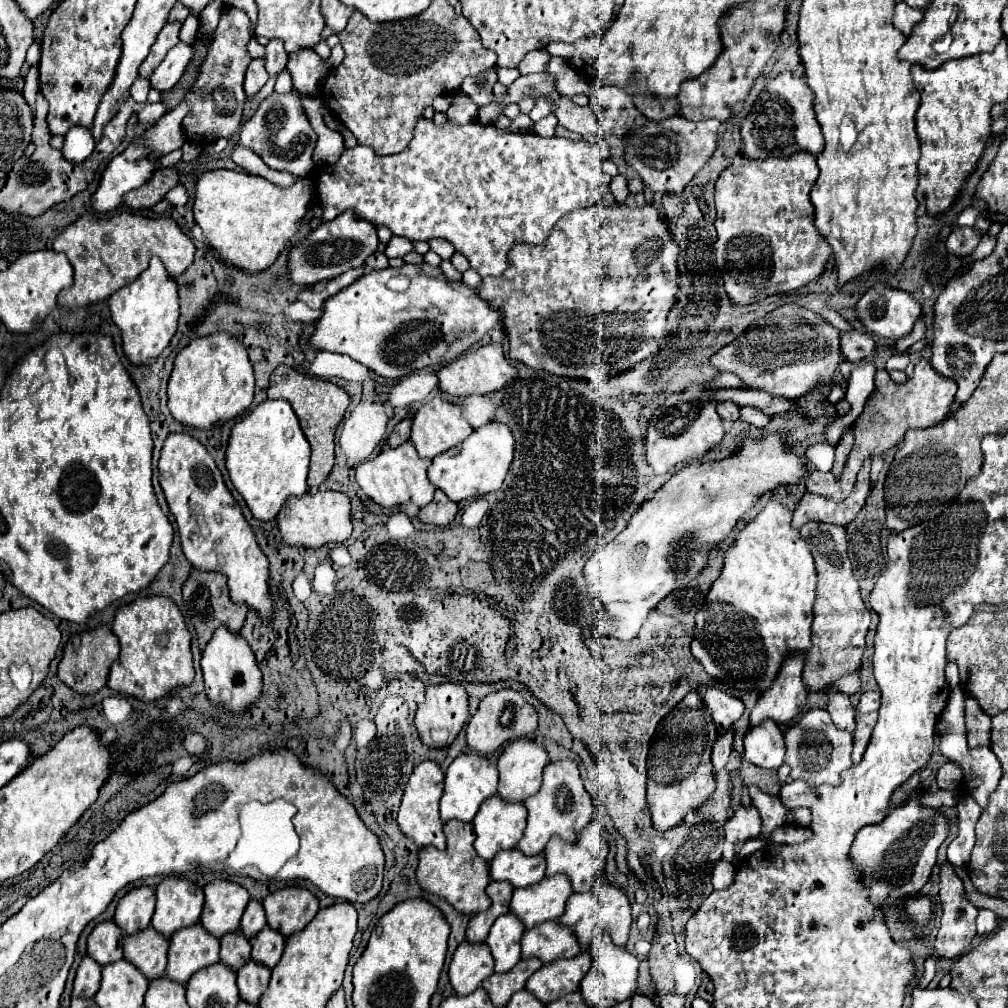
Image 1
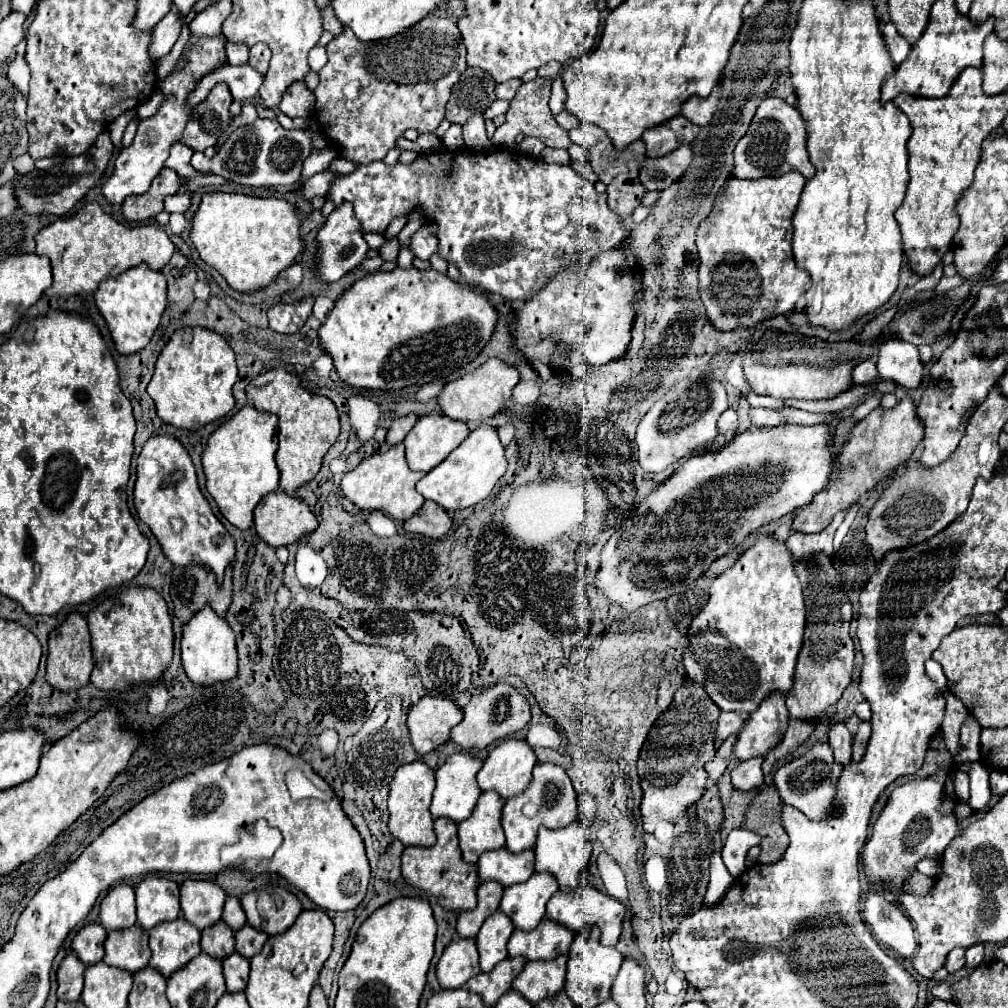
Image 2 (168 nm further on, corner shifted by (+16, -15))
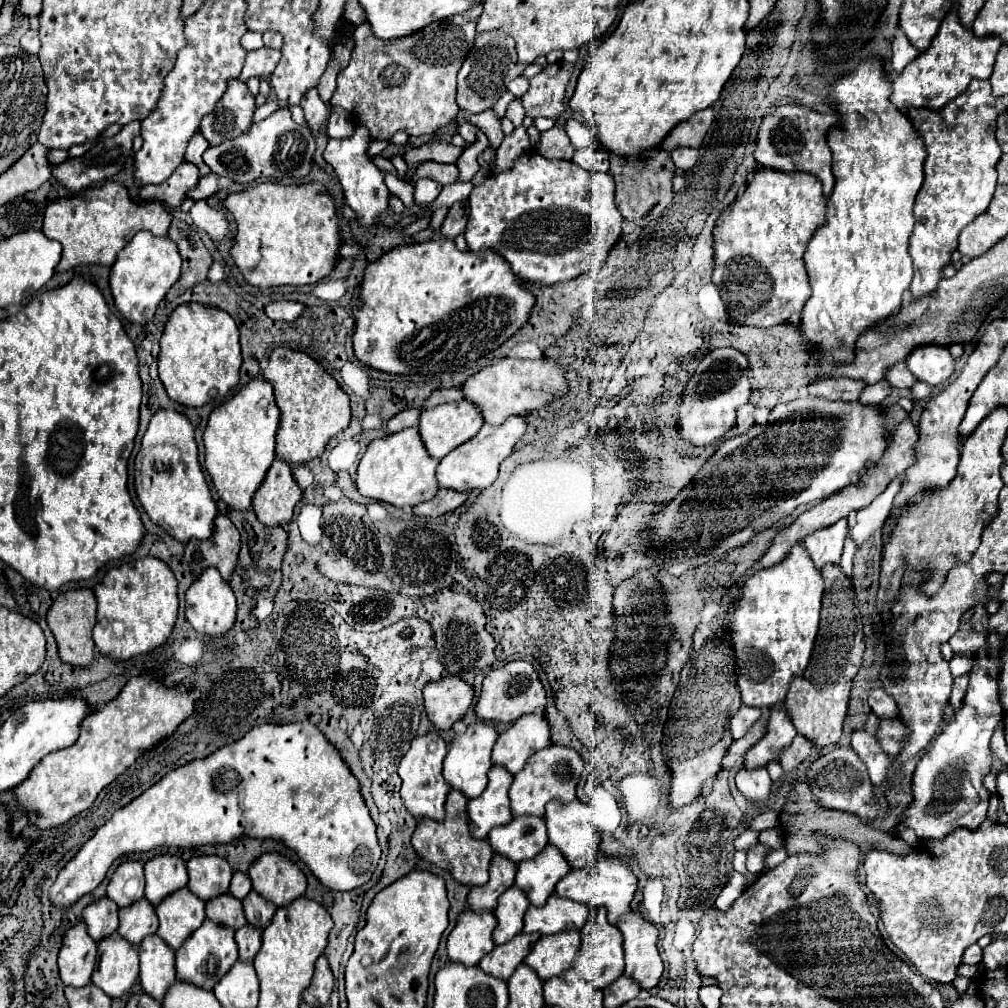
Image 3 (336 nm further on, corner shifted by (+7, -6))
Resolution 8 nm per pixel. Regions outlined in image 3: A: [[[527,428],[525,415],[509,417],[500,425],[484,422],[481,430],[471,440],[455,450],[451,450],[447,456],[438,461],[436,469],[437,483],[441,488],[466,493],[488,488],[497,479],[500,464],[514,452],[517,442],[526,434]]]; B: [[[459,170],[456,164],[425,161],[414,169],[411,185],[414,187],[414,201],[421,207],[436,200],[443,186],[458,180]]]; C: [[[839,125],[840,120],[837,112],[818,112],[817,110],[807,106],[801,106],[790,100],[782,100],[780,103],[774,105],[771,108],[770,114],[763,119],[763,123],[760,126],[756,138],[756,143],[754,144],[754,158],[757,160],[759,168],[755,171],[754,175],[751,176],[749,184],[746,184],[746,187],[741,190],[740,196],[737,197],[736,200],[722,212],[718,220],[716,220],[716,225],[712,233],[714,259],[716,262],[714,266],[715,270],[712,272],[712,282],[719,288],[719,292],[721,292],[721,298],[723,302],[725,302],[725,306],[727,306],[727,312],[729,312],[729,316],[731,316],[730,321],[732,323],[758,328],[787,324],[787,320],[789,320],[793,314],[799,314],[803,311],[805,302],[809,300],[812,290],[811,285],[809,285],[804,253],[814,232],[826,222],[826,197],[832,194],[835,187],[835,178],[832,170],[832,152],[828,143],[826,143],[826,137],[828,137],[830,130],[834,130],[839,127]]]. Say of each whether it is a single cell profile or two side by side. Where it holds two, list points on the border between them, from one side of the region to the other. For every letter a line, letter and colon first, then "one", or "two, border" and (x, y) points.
A: one
B: two, border (413, 181), (419, 177), (428, 177), (434, 179), (441, 187)
C: two, border (759, 167), (811, 173), (820, 182), (822, 192), (826, 196)

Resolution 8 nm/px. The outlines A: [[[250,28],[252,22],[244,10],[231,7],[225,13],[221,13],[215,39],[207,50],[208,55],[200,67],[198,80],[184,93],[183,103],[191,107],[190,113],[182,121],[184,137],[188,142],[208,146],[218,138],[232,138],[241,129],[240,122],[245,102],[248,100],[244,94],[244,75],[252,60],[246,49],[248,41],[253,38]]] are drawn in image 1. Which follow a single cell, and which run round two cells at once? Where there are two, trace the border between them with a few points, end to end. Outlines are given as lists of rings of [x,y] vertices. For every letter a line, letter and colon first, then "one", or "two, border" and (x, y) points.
A: one

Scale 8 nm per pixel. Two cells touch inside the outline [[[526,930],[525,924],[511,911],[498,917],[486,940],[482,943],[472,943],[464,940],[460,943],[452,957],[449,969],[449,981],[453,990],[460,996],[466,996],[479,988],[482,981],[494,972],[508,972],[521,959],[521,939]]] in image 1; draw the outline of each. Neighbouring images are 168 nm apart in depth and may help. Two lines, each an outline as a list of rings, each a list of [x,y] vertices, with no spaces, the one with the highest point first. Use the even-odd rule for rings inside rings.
[[[511,911],[498,917],[486,938],[495,960],[495,972],[508,972],[521,959],[521,939],[525,924]]]
[[[464,940],[454,952],[449,967],[449,981],[453,990],[460,996],[466,996],[495,972],[495,960],[486,941],[472,943]]]

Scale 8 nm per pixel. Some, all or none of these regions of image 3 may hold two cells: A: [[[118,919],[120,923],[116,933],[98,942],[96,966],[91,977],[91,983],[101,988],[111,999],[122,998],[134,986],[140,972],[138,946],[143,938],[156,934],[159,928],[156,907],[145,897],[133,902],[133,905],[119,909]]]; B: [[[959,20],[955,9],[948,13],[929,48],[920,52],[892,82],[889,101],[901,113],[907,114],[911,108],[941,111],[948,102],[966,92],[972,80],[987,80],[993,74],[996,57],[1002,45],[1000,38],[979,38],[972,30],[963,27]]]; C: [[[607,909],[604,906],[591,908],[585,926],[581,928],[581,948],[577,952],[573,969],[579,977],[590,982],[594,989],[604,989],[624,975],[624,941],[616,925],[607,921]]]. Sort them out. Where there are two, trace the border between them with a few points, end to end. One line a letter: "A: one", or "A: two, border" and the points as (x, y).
A: two, border (116, 933), (127, 940), (137, 947)
B: one
C: one

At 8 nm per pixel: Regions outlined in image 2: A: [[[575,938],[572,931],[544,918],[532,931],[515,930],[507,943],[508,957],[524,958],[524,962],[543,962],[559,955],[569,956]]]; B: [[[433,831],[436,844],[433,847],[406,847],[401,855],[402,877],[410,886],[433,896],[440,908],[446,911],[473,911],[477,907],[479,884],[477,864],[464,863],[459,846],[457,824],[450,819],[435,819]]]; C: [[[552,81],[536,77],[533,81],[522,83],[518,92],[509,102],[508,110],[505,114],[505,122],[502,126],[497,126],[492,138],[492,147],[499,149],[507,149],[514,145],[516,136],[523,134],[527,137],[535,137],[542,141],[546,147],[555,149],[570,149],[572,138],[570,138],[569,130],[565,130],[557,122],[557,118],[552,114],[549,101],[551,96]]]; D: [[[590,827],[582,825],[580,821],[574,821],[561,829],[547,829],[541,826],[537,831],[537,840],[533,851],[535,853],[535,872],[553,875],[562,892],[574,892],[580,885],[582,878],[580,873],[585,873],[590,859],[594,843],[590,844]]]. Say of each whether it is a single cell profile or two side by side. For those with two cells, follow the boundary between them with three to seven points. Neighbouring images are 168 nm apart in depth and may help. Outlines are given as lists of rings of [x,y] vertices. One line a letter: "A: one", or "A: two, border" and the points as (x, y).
A: one
B: one
C: one
D: one

